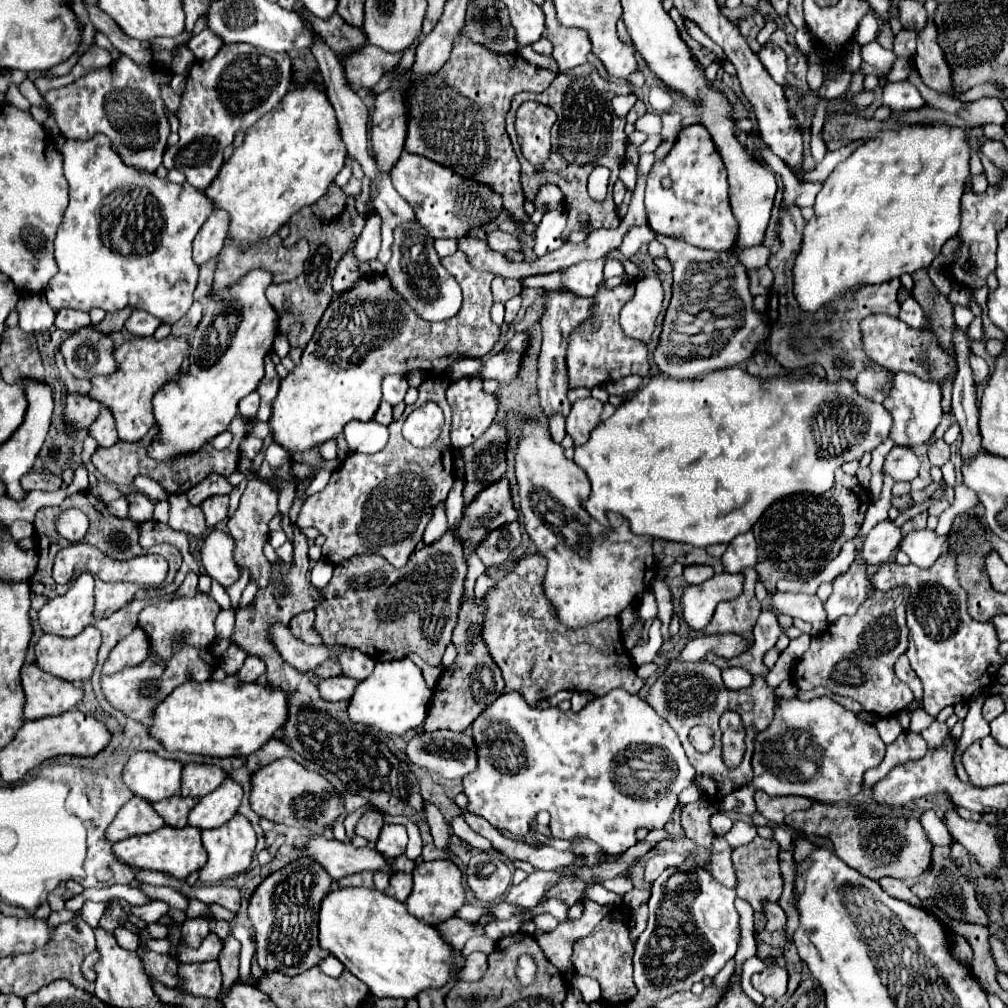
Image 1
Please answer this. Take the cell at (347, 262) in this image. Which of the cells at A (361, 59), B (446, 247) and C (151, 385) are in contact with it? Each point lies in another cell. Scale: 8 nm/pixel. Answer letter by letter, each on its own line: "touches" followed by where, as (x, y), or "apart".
A: apart
B: apart
C: apart

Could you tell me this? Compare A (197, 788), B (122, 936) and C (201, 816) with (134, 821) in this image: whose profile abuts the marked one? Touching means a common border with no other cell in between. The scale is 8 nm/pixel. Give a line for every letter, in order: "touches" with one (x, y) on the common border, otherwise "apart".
A: apart
B: apart
C: apart

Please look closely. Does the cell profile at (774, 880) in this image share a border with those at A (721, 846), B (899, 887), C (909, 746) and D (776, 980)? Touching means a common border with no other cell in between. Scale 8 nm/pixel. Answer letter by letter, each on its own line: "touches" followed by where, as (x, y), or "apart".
A: touches (733, 868)
B: apart
C: apart
D: apart

